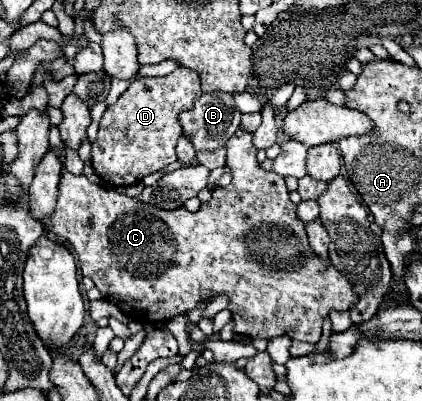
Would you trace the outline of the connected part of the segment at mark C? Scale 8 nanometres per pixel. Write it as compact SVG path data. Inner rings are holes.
M238 129L238 133L228 141L228 155L226 157L228 157L226 165L232 171L232 183L228 187L216 187L212 191L212 199L208 203L202 203L196 213L190 213L184 207L174 209L174 211L156 209L154 205L148 205L148 203L142 203L138 199L126 197L122 193L116 193L114 189L104 189L104 187L88 181L84 175L72 175L68 169L64 169L62 177L60 177L56 209L54 209L52 217L48 217L48 221L42 221L44 229L54 233L54 235L64 235L72 243L74 251L78 253L78 259L80 259L82 275L90 277L94 281L94 285L100 289L100 293L104 295L104 299L114 303L120 311L124 311L134 321L166 323L176 315L182 315L182 313L188 313L188 311L196 309L200 305L200 301L204 301L208 297L226 295L228 301L230 301L226 309L232 313L230 321L234 323L232 333L238 333L238 335L248 337L248 339L260 337L260 339L266 339L266 341L270 341L274 337L290 337L290 339L298 339L298 341L306 341L306 343L316 345L320 341L320 335L322 335L322 319L332 309L338 309L338 311L346 309L348 311L356 303L356 293L348 285L348 279L330 261L320 261L320 257L316 257L316 251L308 243L304 223L296 215L296 205L288 197L288 189L284 185L284 179L280 175L276 175L276 173L264 171L260 167L260 163L256 161L256 147L252 145L252 133L246 133L244 129Z

